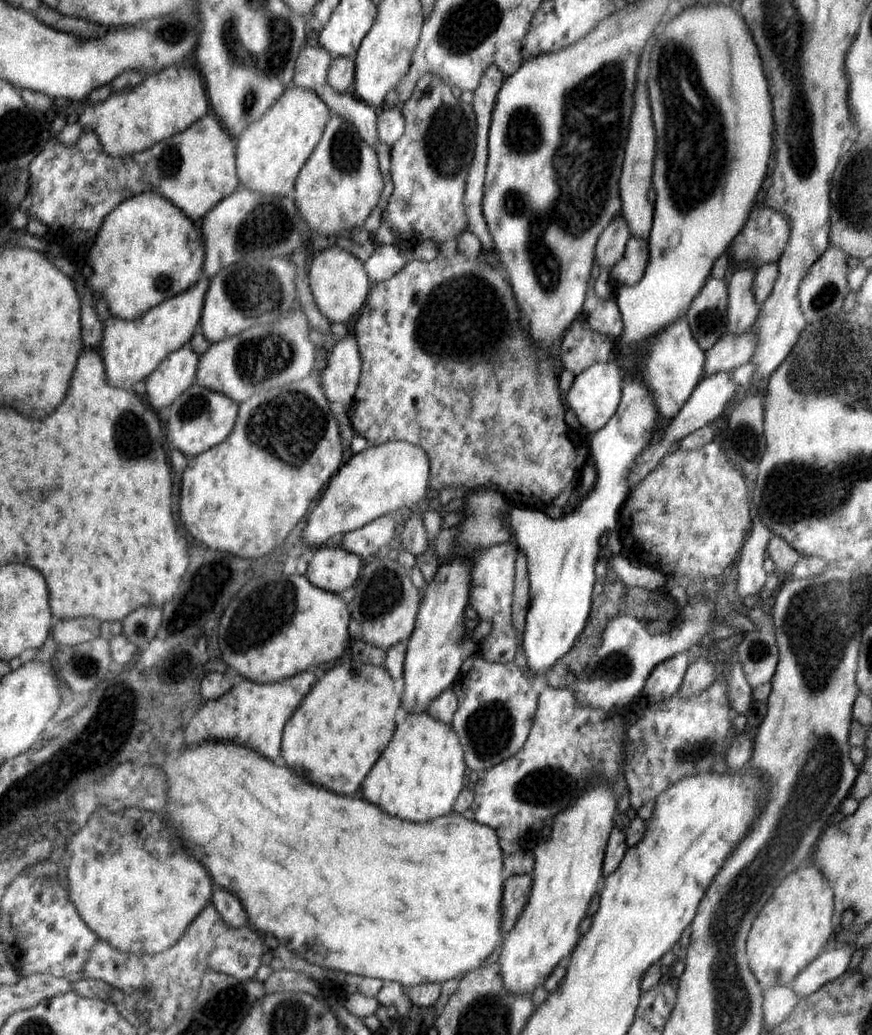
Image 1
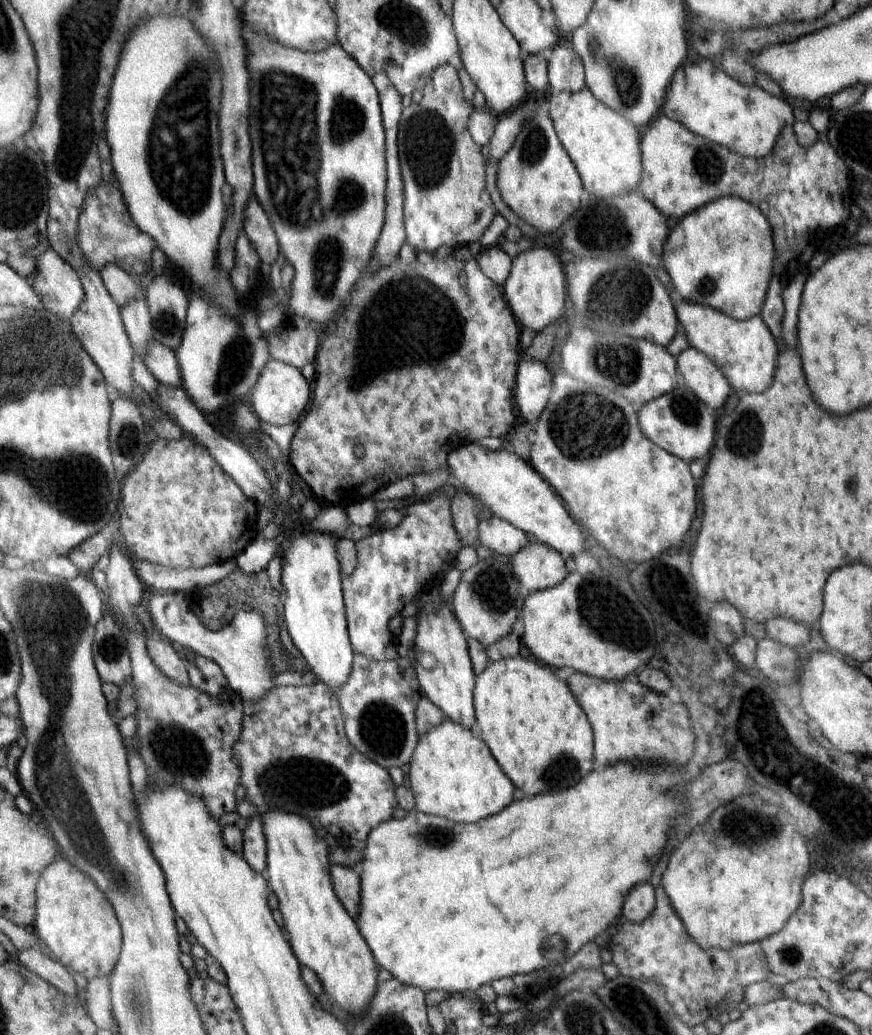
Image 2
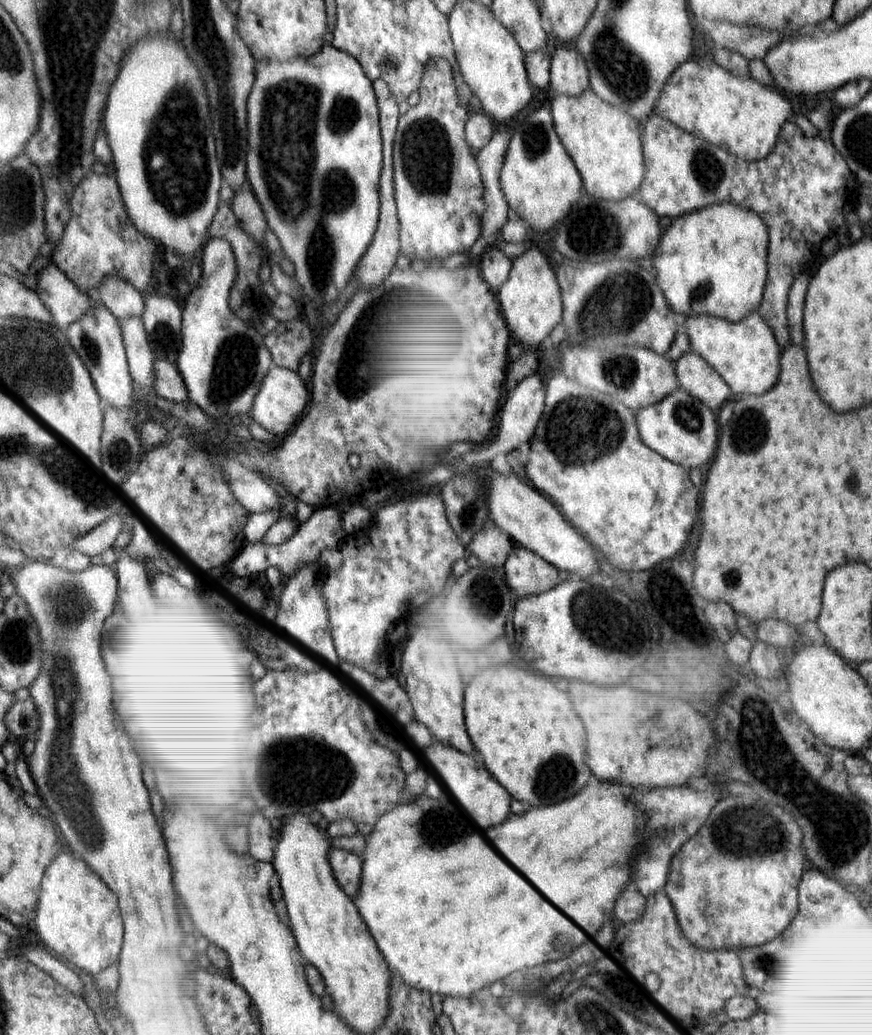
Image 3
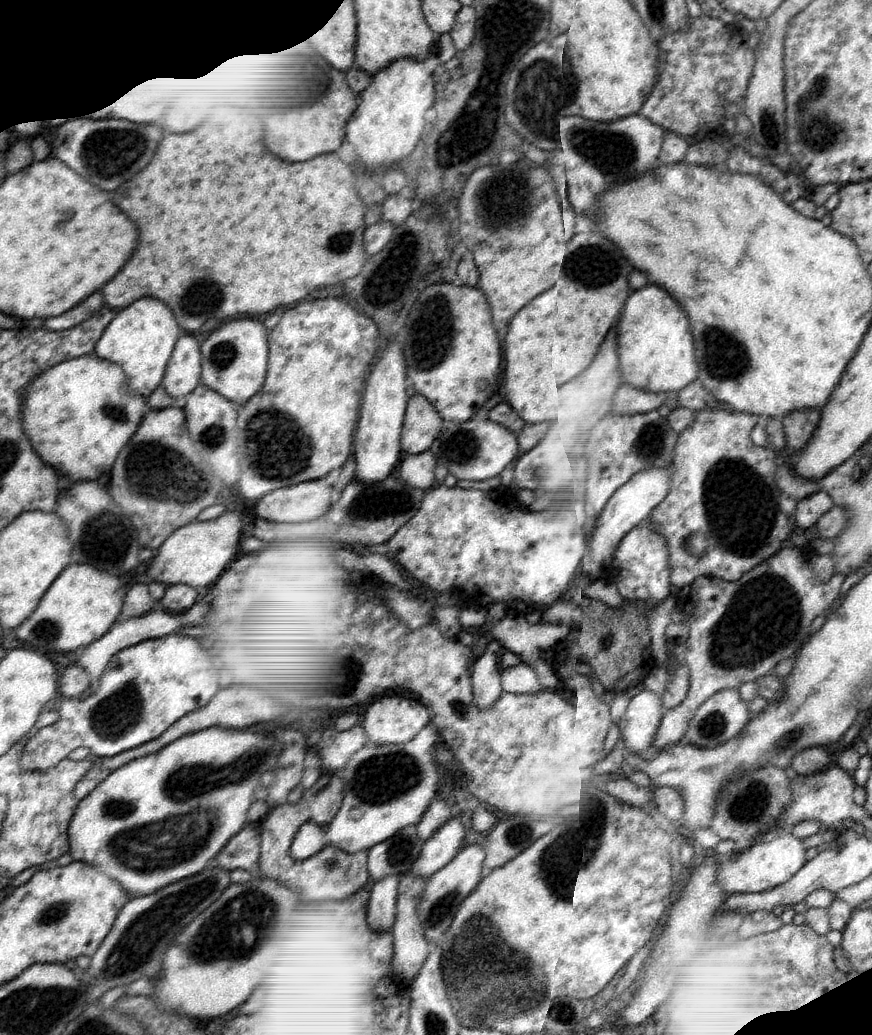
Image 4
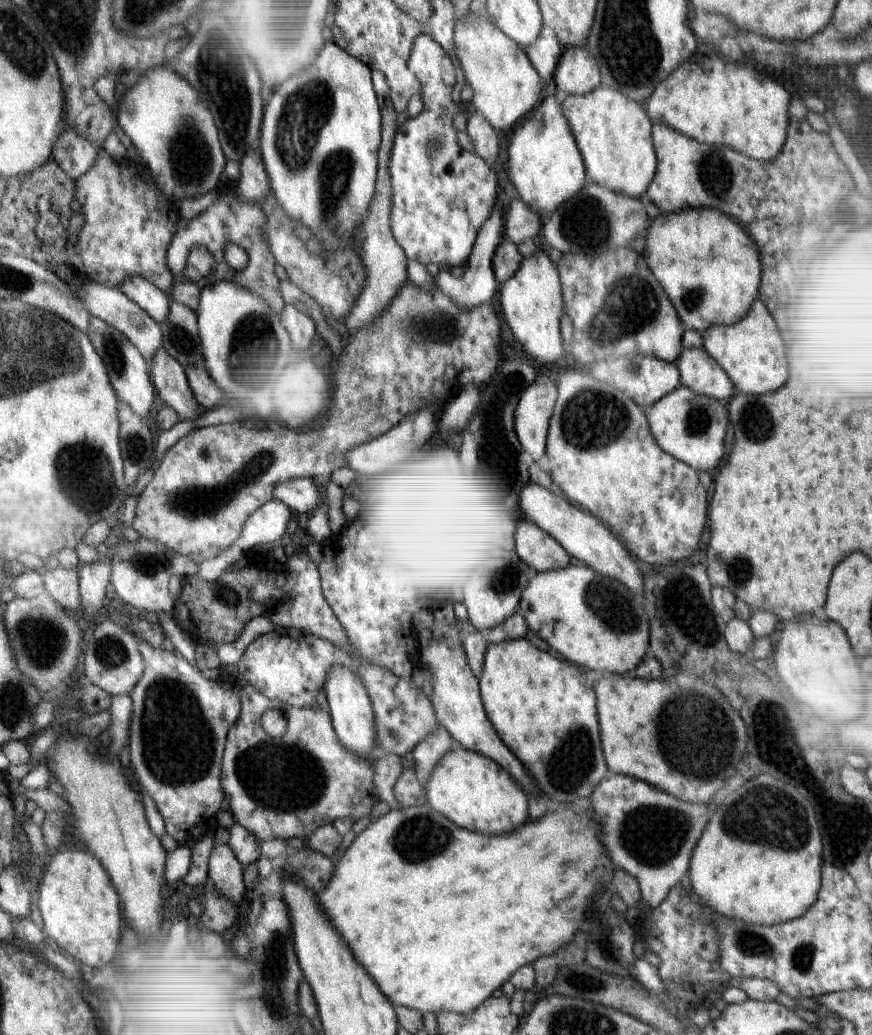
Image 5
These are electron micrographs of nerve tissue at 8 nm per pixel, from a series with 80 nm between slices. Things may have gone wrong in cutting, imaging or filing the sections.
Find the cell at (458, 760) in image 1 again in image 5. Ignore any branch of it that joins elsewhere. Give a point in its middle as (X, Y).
(478, 795)

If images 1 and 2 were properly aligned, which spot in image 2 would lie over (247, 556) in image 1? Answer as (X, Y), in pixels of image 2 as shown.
(624, 557)

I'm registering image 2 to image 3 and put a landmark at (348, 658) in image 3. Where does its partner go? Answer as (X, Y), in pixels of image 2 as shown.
(361, 644)

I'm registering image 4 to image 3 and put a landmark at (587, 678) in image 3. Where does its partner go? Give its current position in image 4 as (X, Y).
(491, 321)

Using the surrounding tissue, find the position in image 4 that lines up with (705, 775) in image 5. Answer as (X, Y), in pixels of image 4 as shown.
(532, 174)

